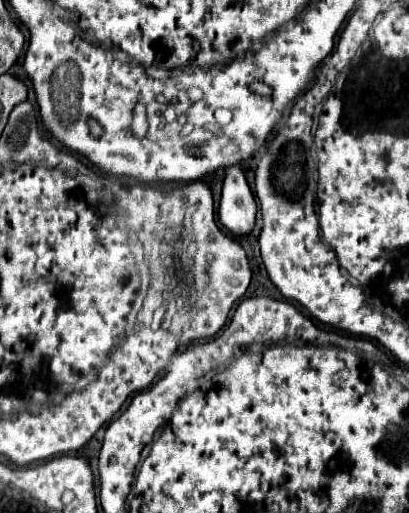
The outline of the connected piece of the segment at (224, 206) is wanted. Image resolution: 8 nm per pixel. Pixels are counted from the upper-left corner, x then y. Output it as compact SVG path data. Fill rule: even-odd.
M241 166L227 168L223 196L219 204L219 222L233 236L247 236L255 228L257 206L251 188L241 172Z

